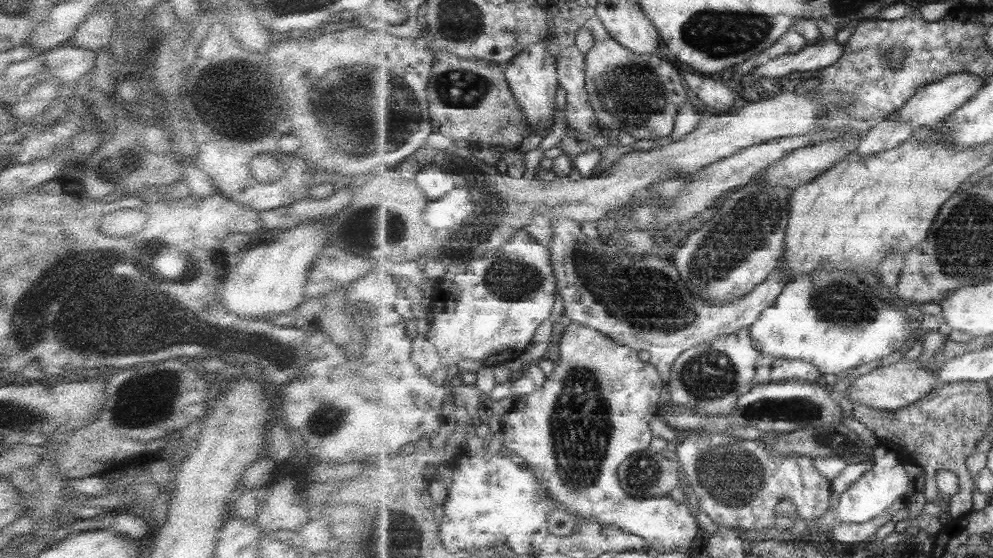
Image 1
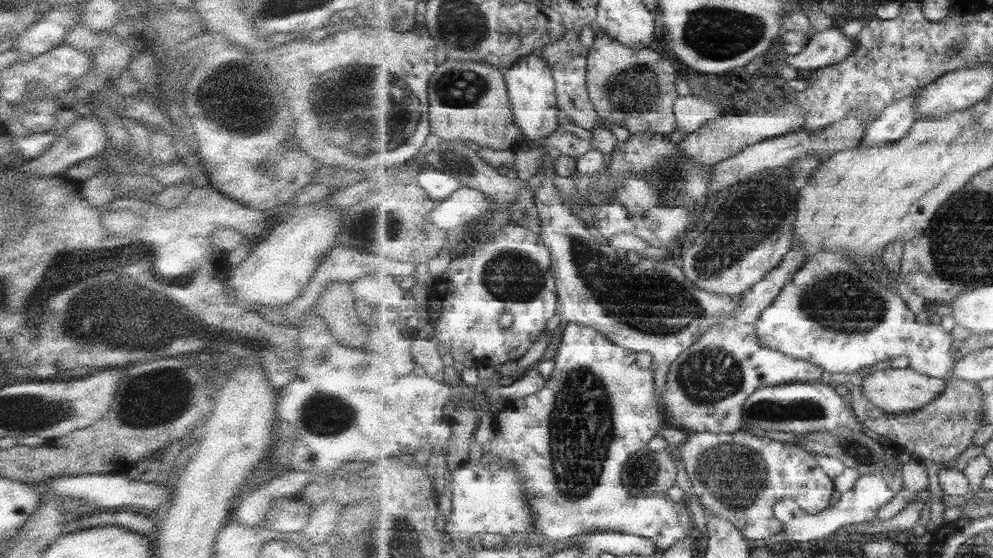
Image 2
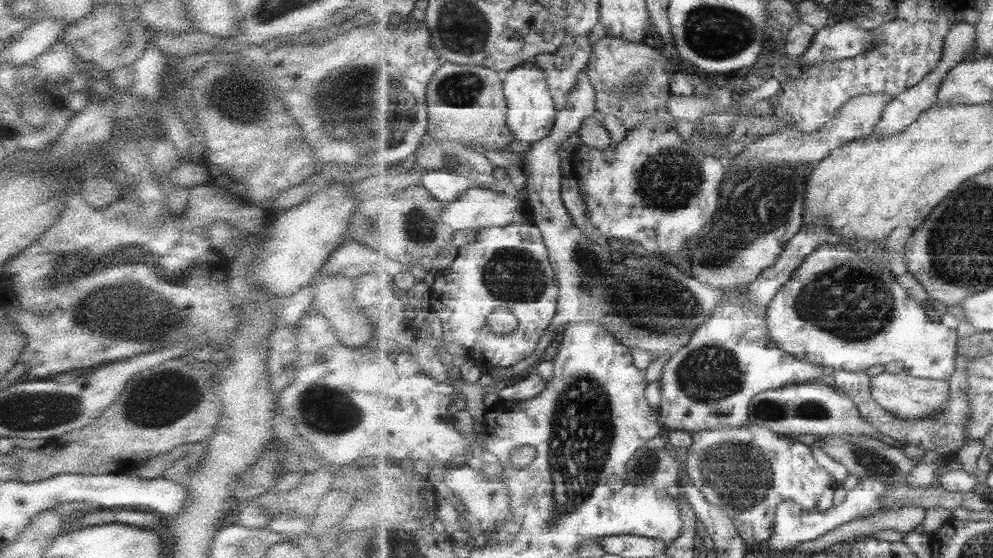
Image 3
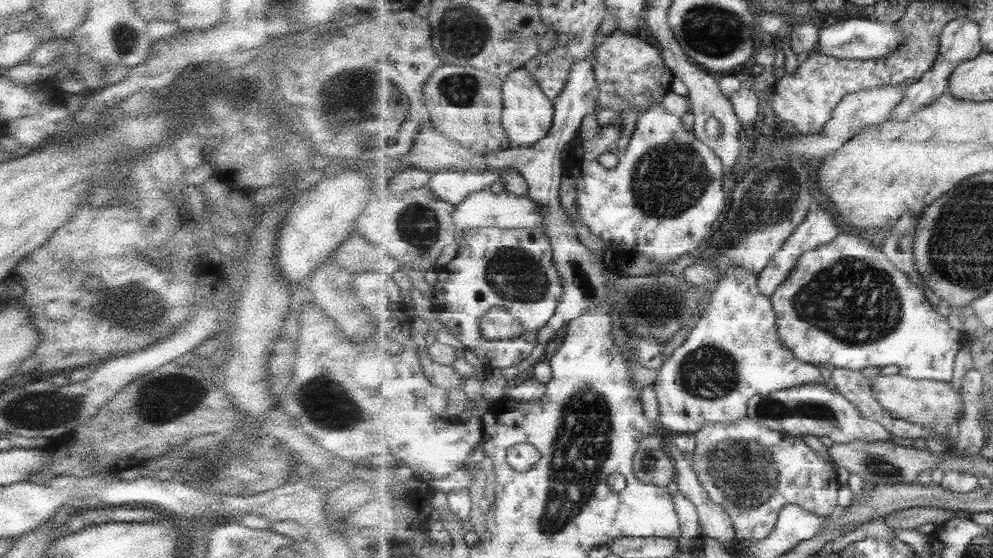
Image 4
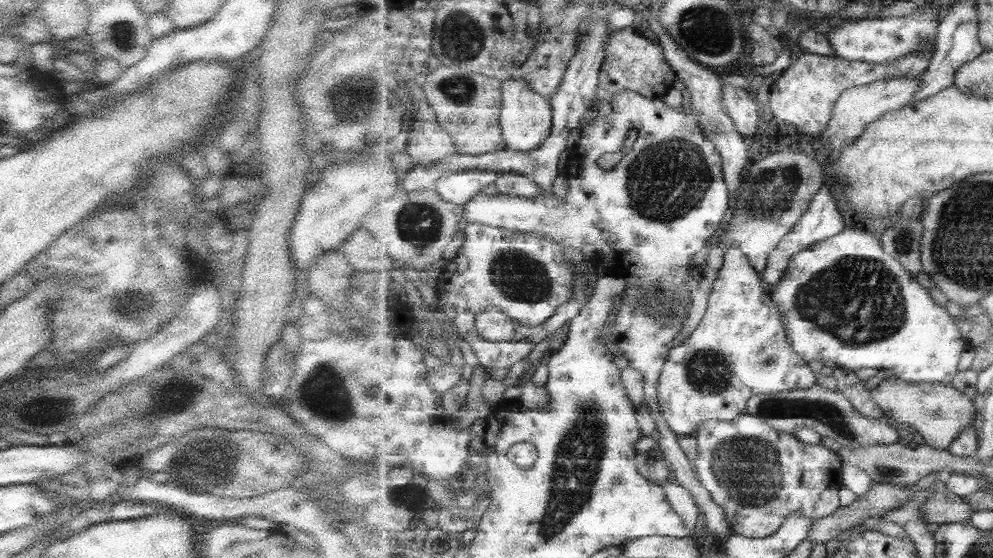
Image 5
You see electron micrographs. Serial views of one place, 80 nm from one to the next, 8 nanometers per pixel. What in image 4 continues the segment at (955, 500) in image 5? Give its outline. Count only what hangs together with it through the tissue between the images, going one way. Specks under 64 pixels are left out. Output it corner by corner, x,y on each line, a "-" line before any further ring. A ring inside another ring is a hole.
915,507
895,511
885,516
885,524
891,528
911,530
919,528
921,524
929,524
929,522
941,526
956,516
957,511
943,507

